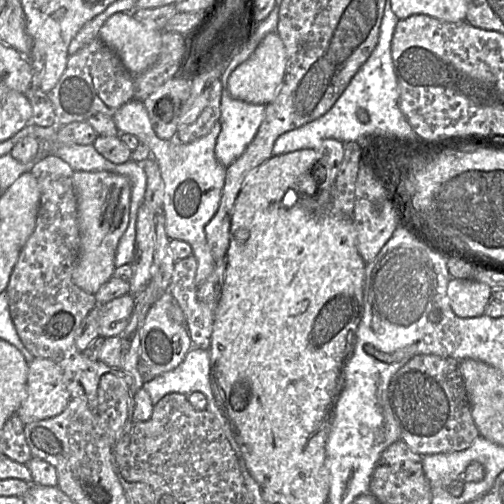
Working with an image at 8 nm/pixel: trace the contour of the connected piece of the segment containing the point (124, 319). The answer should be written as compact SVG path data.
M125 294L105 304L100 304L98 335L118 336L129 323L134 309L134 296Z

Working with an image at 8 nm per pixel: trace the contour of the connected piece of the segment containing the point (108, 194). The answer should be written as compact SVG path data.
M74 171L72 181L77 199L80 237L72 282L94 295L101 285L110 280L116 268L116 248L129 223L131 183L127 177L107 171Z

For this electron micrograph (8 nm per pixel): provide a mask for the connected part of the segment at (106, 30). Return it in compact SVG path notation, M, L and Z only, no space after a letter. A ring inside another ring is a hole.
M118 12L102 25L99 38L116 52L127 70L135 76L157 60L162 31L147 28L131 13Z

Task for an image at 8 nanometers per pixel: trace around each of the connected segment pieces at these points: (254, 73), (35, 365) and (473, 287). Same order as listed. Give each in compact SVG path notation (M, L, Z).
M271 32L259 43L250 57L230 75L228 90L232 98L250 104L268 105L277 96L286 71L286 50L279 34Z
M35 357L28 365L27 397L17 412L23 425L61 414L70 400L61 368L50 359Z
M451 278L447 294L458 317L472 318L485 315L485 308L492 298L492 288L476 280Z

